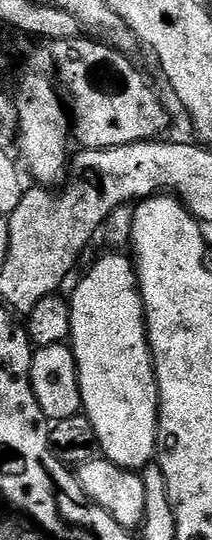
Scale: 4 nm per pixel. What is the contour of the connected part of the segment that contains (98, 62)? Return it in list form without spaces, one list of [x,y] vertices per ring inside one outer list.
[[[79,35],[67,41],[56,41],[49,46],[54,56],[53,68],[59,82],[66,84],[69,104],[72,106],[72,135],[78,145],[84,149],[107,149],[108,147],[124,147],[137,141],[156,141],[170,125],[170,117],[162,106],[154,89],[134,70],[134,65],[123,50],[102,39],[91,39]]]

